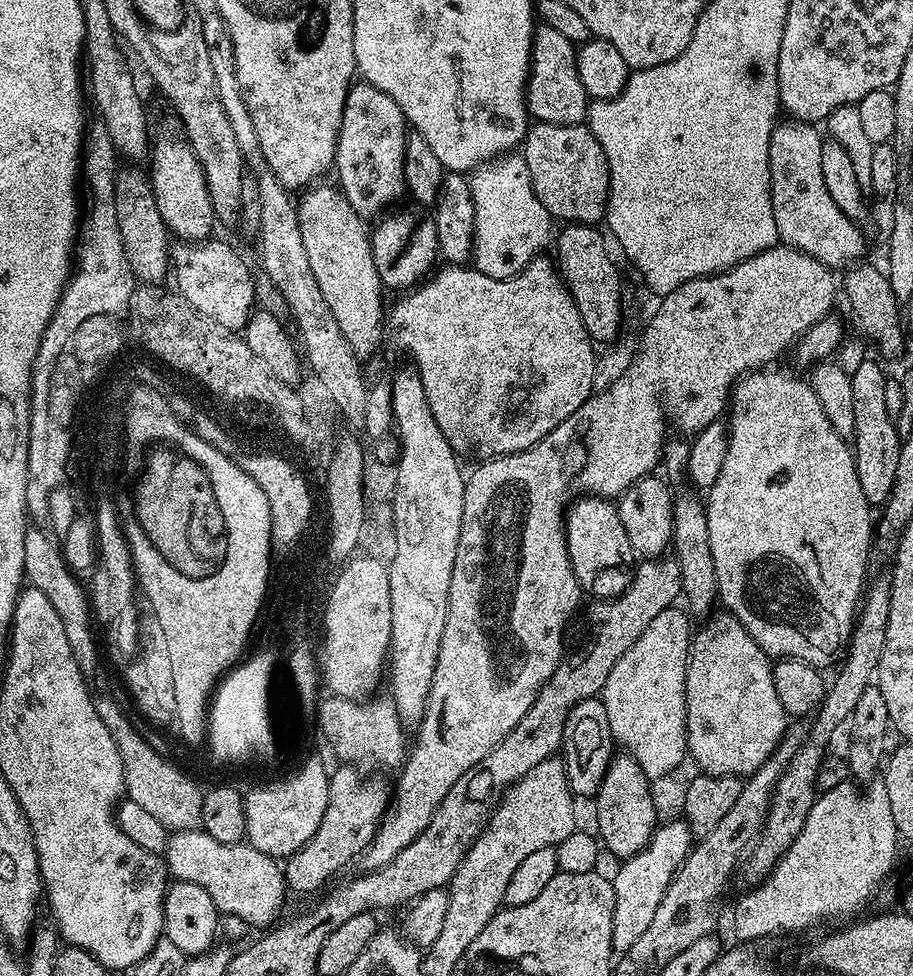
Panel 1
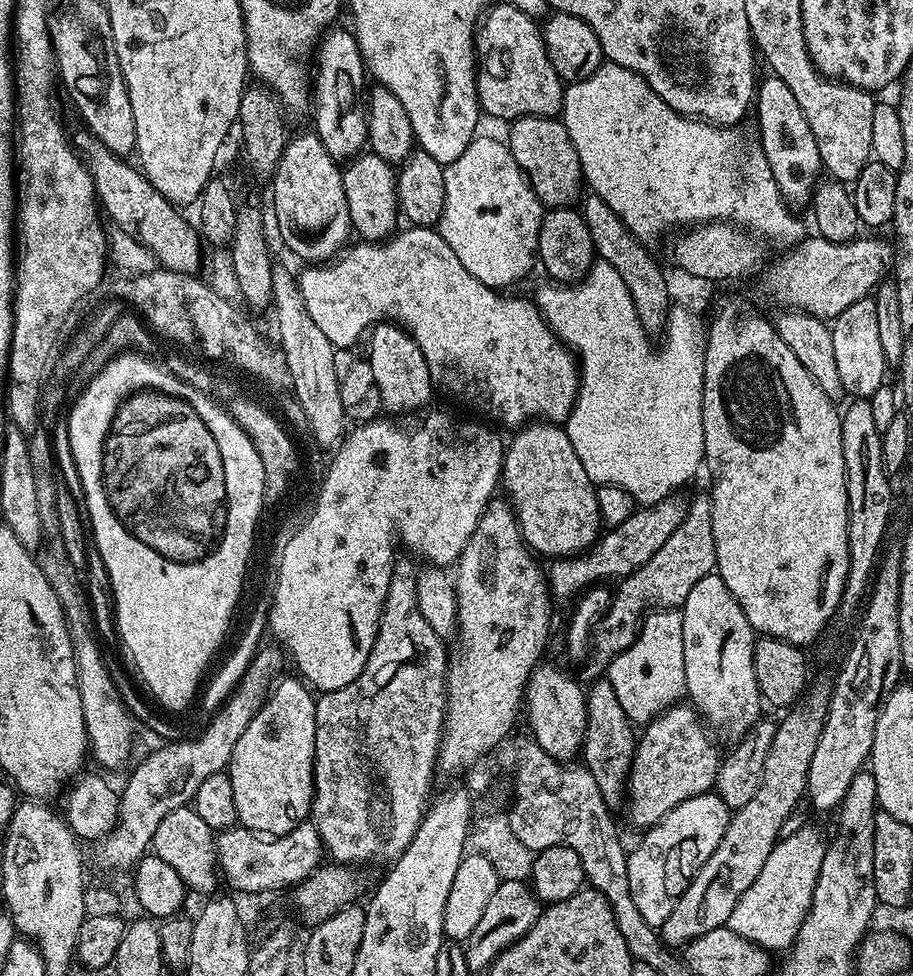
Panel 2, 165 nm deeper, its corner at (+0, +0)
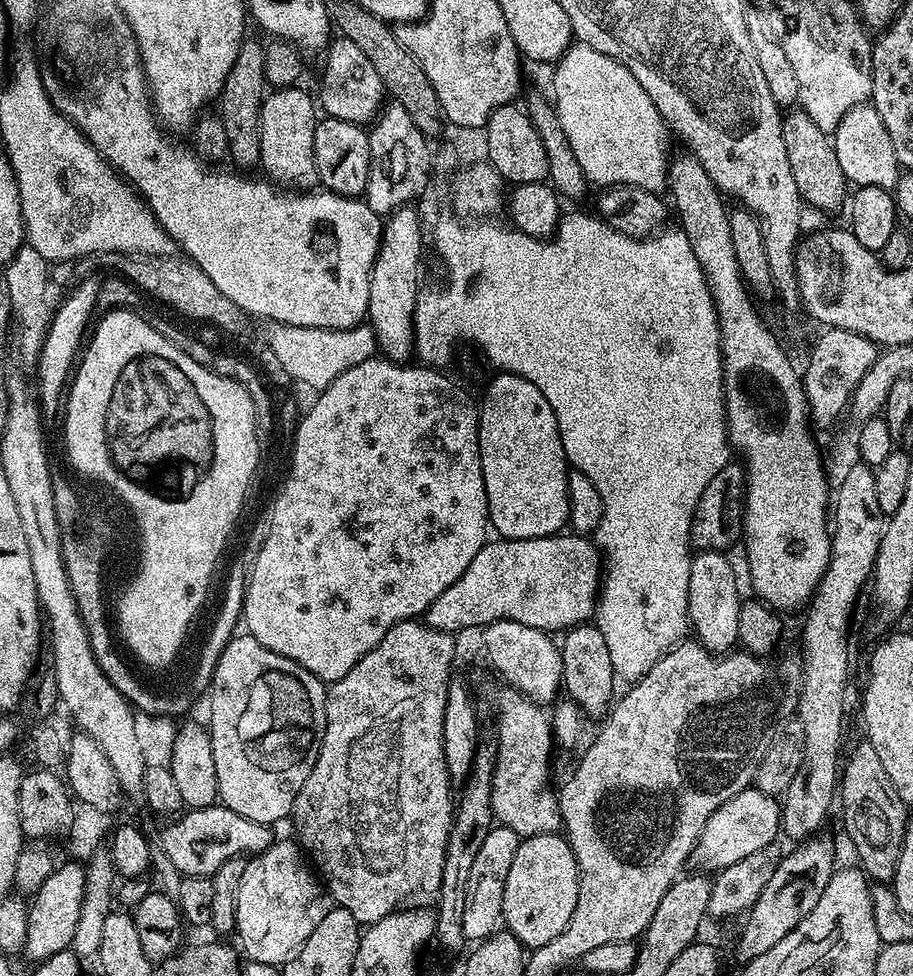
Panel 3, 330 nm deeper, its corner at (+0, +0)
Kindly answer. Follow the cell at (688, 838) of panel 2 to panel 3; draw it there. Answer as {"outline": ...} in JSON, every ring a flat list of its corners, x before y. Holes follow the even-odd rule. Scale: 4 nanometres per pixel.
{"outline":[[755,786,744,788,730,801,724,802,707,819,702,834,696,841,689,863,700,866,703,871,716,872,732,866,739,859,746,858,755,851,764,849,773,843,775,836,781,835,780,800,758,791]]}

